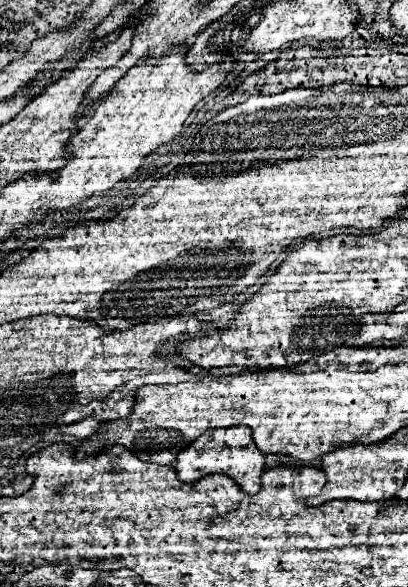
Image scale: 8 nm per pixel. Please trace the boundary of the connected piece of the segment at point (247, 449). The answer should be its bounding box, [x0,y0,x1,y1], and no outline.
[174,426,266,494]

